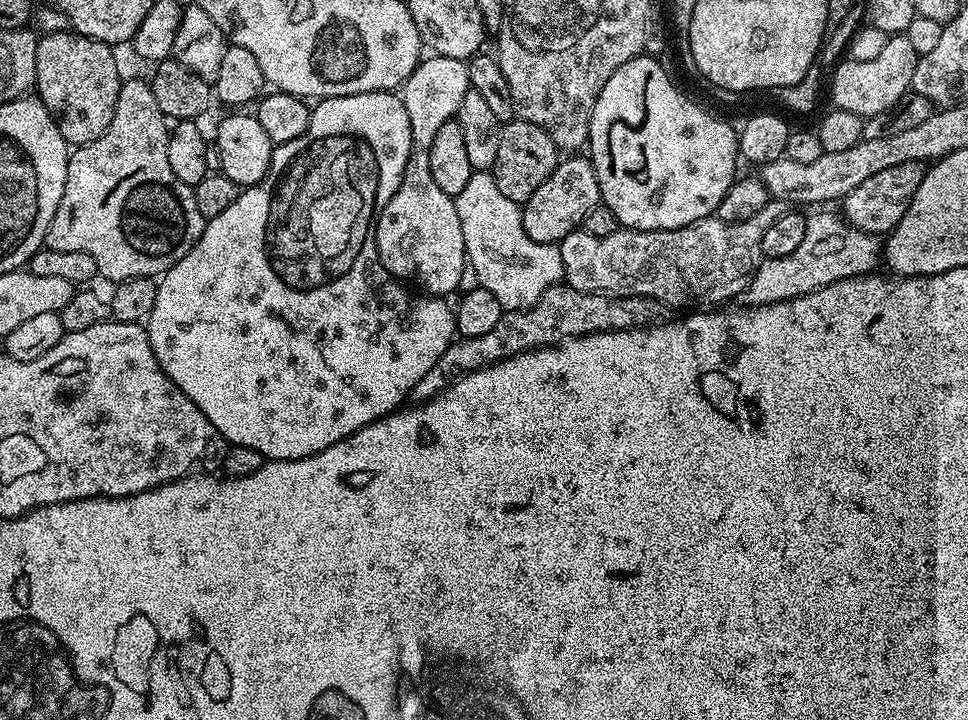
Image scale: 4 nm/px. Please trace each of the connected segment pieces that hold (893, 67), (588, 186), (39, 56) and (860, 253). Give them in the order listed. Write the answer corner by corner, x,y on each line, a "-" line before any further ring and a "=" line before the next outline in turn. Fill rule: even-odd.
905,34
887,37
885,46
873,59
856,61
844,58
832,76
832,104
842,110
850,110
850,114
858,114
865,118
883,116
890,111
902,97
907,96
914,78
914,66
921,55
916,53
913,43
=
572,154
561,159
550,178
546,178
546,182
530,194
522,206
522,226
534,242
559,245
566,234
577,231
583,225
586,214
590,214
590,210
599,203
600,187
591,159
584,154
=
75,30
41,35
36,41
36,82
34,85
34,92
40,101
44,103
49,114
56,119
58,130
69,146
79,146
94,142
102,133
104,133
106,126
110,126
110,118
114,118
114,106
118,102
118,90
122,83
122,75
120,76
120,68
116,65
116,56
112,52
115,51
113,51
109,45
103,44
101,40
92,40
88,36
80,35
80,33
=
816,210
808,216
806,235
802,243
786,258
764,258
750,277
746,289
752,295
751,303
775,304
777,300
792,300
815,288
845,280
851,276
866,276
877,271
882,264
882,240
875,232
855,228
843,215
828,210

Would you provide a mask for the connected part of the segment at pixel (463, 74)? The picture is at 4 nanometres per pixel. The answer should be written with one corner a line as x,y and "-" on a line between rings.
435,54
421,59
417,64
416,69
410,74
410,78
405,80
402,85
402,99
406,106
406,114
410,118
410,138
412,139
412,153
410,158
406,162
406,170
402,174
402,182
398,186
398,190
394,194
394,198
390,198
390,202
386,202
386,206
380,209
380,216
376,219
376,249
380,255
380,261
385,270
396,277
401,282
409,282
413,280
416,285
419,286
425,293
438,296
441,298
447,297
447,292
455,293
459,286
459,279
462,275
464,265
466,263
466,257
464,254
464,239
462,238
462,222
458,222
458,210
456,209
456,201
453,197
442,194
442,190
438,190
437,184
434,182
434,178
430,174
430,142
434,142
434,134
438,134
439,128
447,122
447,120
453,119
456,112
462,106
462,98
466,98
466,94
469,90
468,83
468,65
465,61
455,60
454,58
446,58
445,56
437,56

